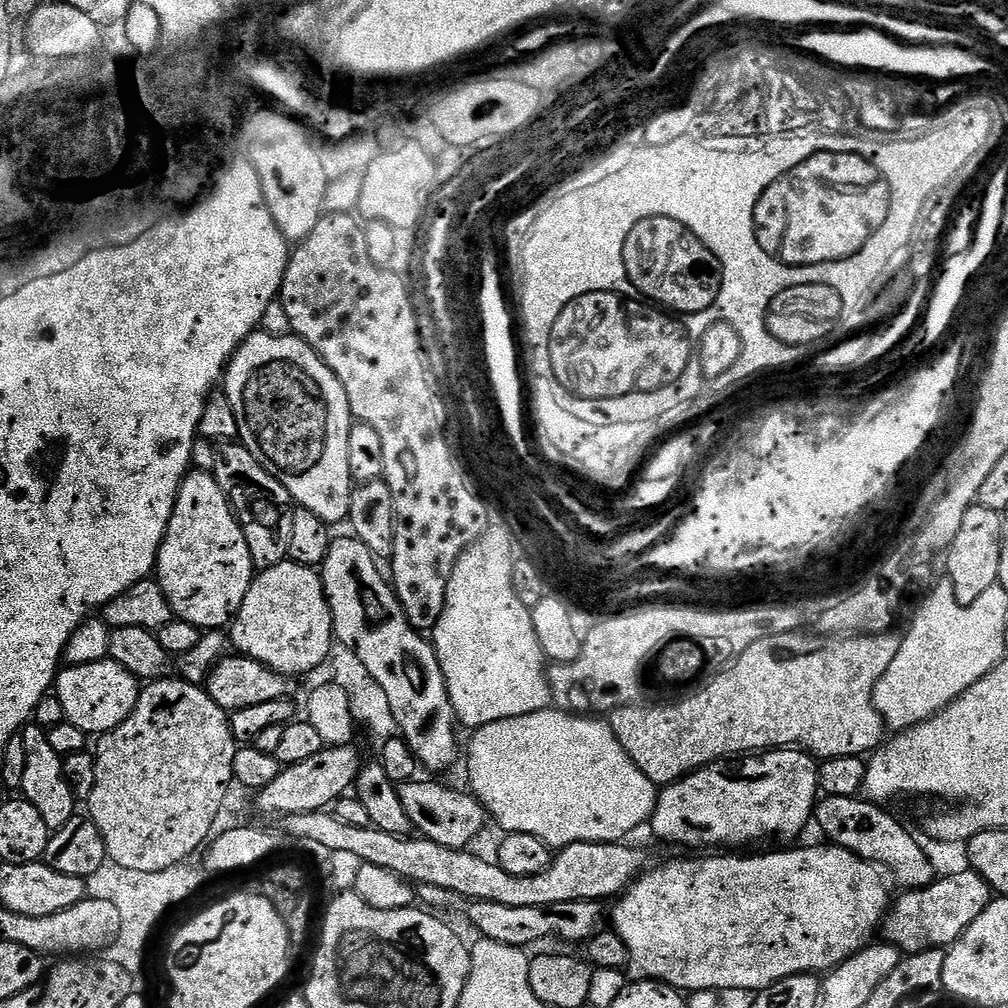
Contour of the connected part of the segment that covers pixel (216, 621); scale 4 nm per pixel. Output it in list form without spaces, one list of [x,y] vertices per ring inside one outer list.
[[[189,471],[184,477],[184,481],[180,483],[178,490],[178,498],[174,506],[174,514],[170,518],[170,526],[164,535],[164,541],[160,543],[160,552],[156,556],[156,566],[154,569],[155,579],[160,581],[162,590],[166,594],[166,598],[172,607],[172,615],[177,620],[185,620],[190,622],[194,627],[201,630],[224,630],[235,620],[238,610],[242,606],[242,602],[246,598],[246,590],[250,590],[254,569],[252,559],[250,558],[250,546],[246,542],[246,538],[242,534],[242,526],[236,521],[236,514],[232,511],[232,504],[228,501],[228,495],[222,490],[222,486],[218,486],[216,477],[210,472]]]

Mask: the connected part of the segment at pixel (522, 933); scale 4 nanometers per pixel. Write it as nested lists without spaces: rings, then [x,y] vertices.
[[[594,900],[582,902],[562,902],[558,906],[502,906],[498,902],[471,901],[468,907],[468,920],[480,931],[485,940],[502,942],[506,946],[527,949],[528,944],[548,940],[557,936],[560,940],[580,940],[587,942],[591,936],[601,931],[601,905]]]

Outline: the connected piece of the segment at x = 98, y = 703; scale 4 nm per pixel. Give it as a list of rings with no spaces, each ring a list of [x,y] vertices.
[[[109,658],[102,662],[65,667],[56,677],[54,695],[58,702],[62,702],[67,723],[89,734],[103,734],[114,730],[132,713],[136,699],[140,697],[140,689],[136,677]]]

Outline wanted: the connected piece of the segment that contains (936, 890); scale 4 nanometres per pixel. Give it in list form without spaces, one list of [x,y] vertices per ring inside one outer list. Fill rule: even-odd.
[[[972,869],[955,876],[939,877],[925,888],[913,889],[900,895],[889,907],[882,934],[884,932],[885,941],[895,945],[903,955],[951,947],[992,901],[988,883]]]

